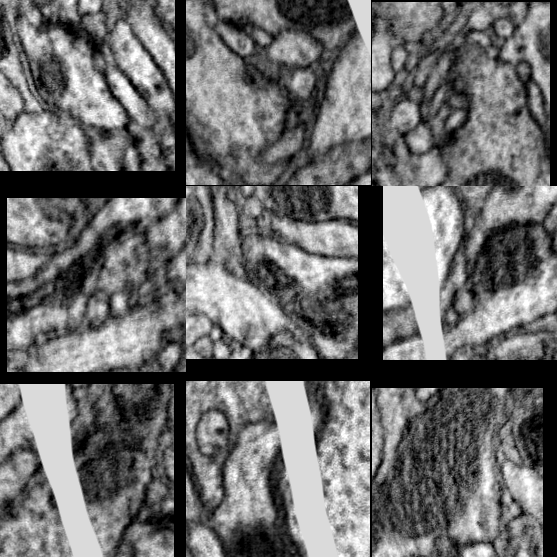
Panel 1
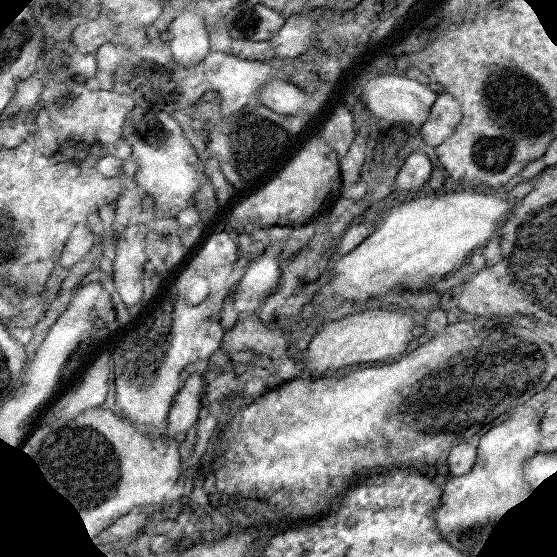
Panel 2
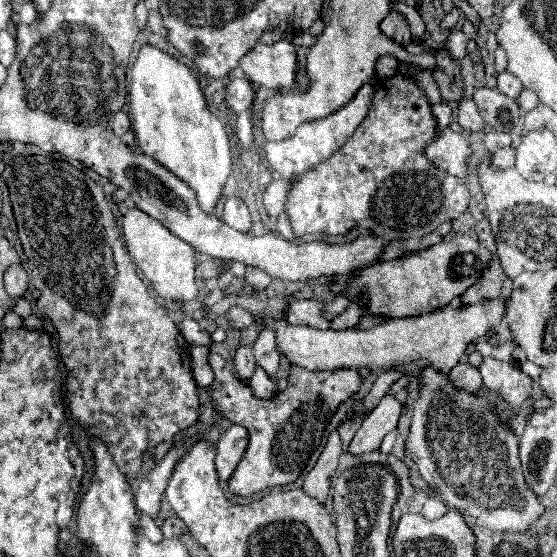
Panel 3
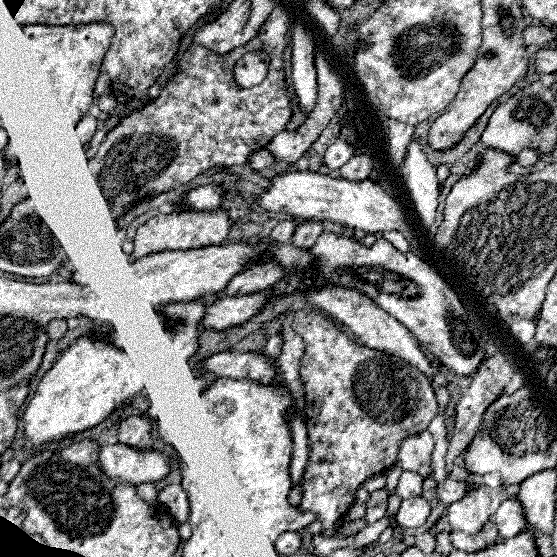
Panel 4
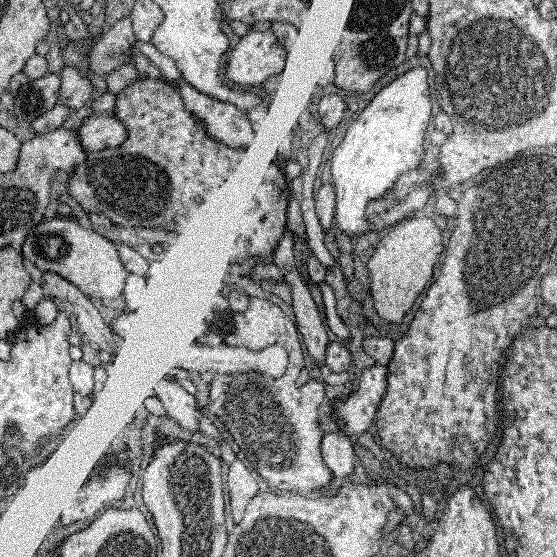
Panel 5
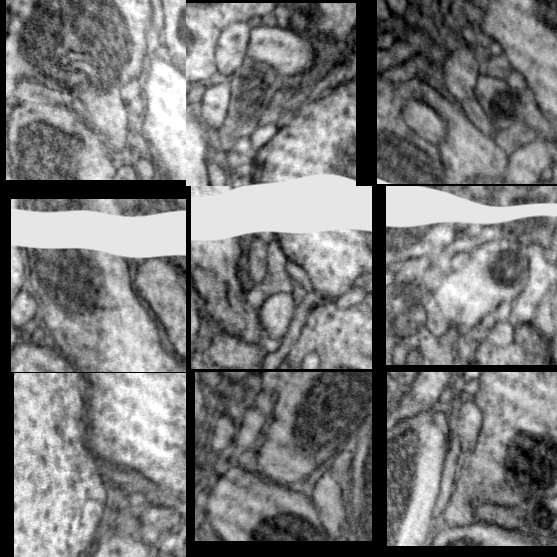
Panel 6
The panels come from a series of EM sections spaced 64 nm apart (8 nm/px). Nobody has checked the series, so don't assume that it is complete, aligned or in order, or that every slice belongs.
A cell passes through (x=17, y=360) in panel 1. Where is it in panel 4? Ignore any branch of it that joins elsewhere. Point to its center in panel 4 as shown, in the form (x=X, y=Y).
(x=400, y=244)

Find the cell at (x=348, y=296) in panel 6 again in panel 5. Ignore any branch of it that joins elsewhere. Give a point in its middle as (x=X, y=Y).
(x=238, y=301)

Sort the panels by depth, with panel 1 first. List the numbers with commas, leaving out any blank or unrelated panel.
1, 4, 3, 5, 2, 6

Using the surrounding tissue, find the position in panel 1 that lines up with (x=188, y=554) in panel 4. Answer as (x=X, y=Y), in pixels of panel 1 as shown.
(x=201, y=1)

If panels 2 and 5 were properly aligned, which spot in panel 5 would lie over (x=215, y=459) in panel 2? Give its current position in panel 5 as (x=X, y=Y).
(x=391, y=464)

